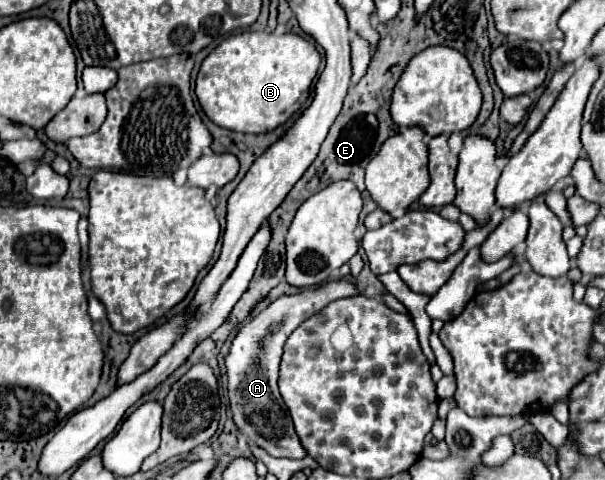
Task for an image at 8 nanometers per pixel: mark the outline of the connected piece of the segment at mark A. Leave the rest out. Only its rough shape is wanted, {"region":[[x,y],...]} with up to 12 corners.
{"region":[[330,281],[270,303],[226,355],[234,423],[272,457],[304,459],[278,391],[290,333],[352,297]]}

